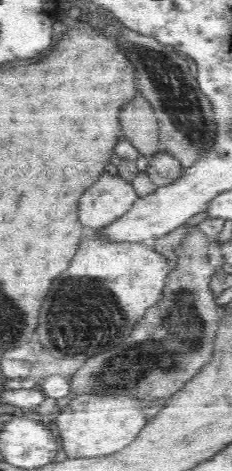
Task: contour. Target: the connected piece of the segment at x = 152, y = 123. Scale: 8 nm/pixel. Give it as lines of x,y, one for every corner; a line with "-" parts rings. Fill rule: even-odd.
137,96
125,106
120,122
122,135
141,155
150,159
161,152
158,121
145,97

